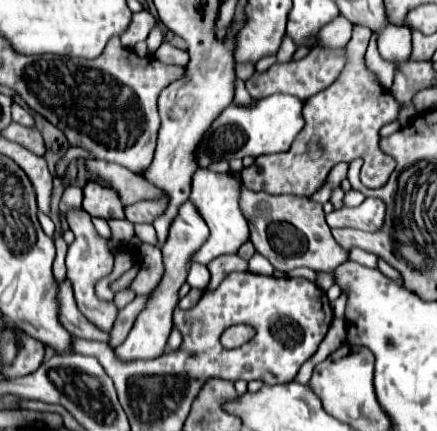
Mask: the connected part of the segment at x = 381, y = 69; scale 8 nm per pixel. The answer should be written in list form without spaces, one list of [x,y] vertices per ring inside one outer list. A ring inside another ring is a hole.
[[[372,33],[369,45],[366,51],[366,63],[368,67],[380,77],[380,83],[390,89],[392,83],[394,83],[394,73],[396,73],[396,63],[394,61],[388,61],[388,59],[382,59],[380,53],[378,53],[378,33]]]

